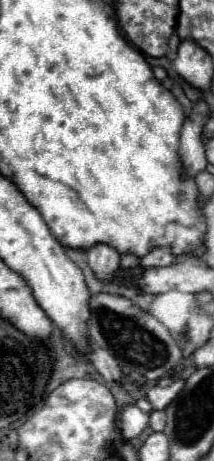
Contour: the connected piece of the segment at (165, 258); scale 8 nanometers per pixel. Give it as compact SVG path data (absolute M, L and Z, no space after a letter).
M157 247L157 249L151 249L139 263L139 267L145 271L145 269L151 269L151 267L167 267L167 265L173 265L177 261L177 257L173 257L173 253L167 249L167 247Z

